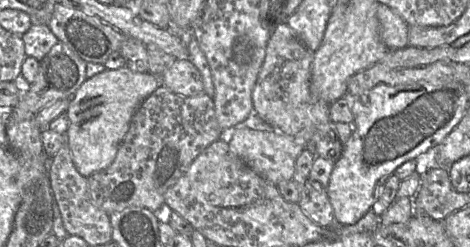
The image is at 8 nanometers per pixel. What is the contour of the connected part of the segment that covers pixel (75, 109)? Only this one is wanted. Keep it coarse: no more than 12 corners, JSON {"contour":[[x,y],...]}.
{"contour":[[127,66],[85,80],[66,144],[87,178],[112,164],[160,85]]}

